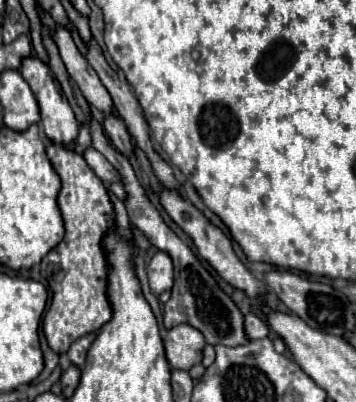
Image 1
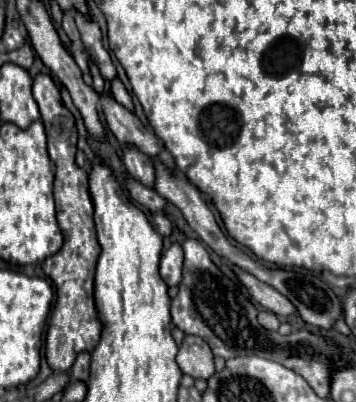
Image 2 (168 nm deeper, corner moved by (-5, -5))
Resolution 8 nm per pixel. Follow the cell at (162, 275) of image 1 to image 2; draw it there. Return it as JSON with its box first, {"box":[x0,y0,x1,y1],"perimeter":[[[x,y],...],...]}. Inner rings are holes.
{"box":[159,244,183,286],"perimeter":[[[173,244],[159,262],[159,274],[167,286],[177,286],[181,282],[181,266],[183,266],[183,252],[179,244]]]}

